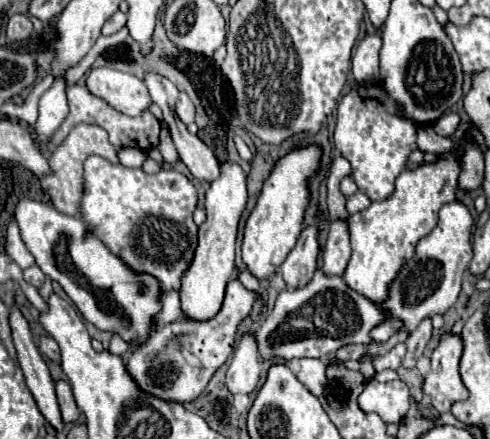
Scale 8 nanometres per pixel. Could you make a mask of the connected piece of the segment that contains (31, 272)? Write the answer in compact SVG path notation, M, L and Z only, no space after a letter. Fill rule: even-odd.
M32 265L32 267L28 267L26 271L24 271L24 281L26 283L30 283L30 285L34 285L36 289L40 289L42 285L44 285L44 273L40 271L40 267L38 265Z

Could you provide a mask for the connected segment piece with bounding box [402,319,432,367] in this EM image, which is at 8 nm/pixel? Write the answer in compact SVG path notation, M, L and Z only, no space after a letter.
M424 319L406 339L408 353L406 353L404 361L402 361L404 367L414 367L416 365L416 361L422 357L422 351L426 347L430 335L432 335L432 323L430 323L430 319Z

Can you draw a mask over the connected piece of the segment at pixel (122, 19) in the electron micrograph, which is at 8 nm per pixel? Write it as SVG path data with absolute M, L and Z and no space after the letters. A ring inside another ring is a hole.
M116 11L116 13L104 23L104 27L102 27L102 35L112 35L112 33L120 31L124 25L126 25L126 15L124 15L122 11Z

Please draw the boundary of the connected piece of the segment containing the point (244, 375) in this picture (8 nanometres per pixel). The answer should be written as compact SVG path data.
M252 331L244 333L236 345L236 351L232 355L228 373L226 373L226 385L230 393L252 393L260 377L260 359L258 359L258 347L256 337Z

